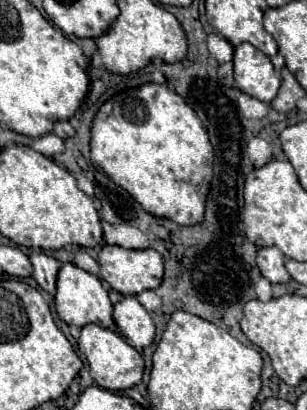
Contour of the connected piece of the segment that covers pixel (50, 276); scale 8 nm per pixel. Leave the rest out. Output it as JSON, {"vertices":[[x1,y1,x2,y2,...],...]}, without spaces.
{"vertices":[[32,253,30,255,30,261,34,265,34,273,32,277,36,279,36,283,48,291,48,293,56,293,56,275,58,275,58,269,60,269,60,263,46,255,46,253]]}

